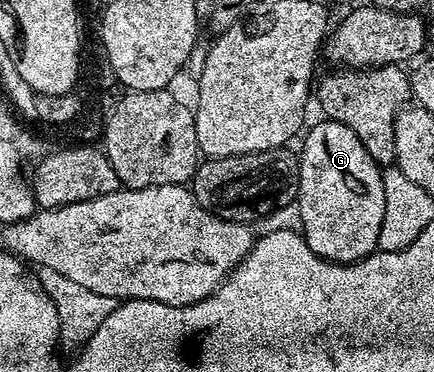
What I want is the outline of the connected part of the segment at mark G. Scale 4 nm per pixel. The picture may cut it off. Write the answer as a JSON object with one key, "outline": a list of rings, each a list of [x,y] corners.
{"outline":[[[326,118],[320,119],[320,121],[320,124],[315,124],[311,129],[309,129],[310,127],[306,129],[306,132],[308,132],[307,137],[303,140],[303,149],[298,149],[297,152],[299,158],[299,194],[297,201],[301,210],[301,235],[307,239],[307,245],[309,250],[313,250],[313,254],[331,260],[335,264],[352,264],[358,260],[364,260],[379,247],[381,221],[385,218],[385,186],[383,185],[381,165],[373,158],[369,158],[369,150],[365,150],[365,146],[361,146],[361,138],[357,138],[357,134],[353,134],[353,130],[349,130],[349,126]]]}

